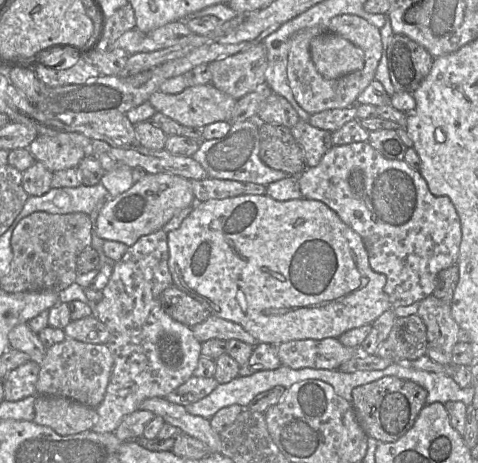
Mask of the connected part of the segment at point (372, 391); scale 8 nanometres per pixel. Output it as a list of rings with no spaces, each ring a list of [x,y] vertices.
[[[387,376],[354,388],[351,405],[367,437],[379,443],[392,443],[399,440],[414,425],[420,411],[427,405],[427,395],[426,389],[415,382]]]

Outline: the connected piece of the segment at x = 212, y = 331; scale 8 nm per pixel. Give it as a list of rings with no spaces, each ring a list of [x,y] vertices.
[[[210,315],[206,320],[193,326],[191,329],[194,337],[200,343],[213,338],[225,341],[236,339],[245,342],[252,347],[255,347],[259,343],[257,339],[241,325],[215,315]]]

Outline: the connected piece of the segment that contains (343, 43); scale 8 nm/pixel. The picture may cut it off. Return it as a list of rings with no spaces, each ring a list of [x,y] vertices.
[[[324,32],[312,39],[310,54],[316,70],[326,79],[336,79],[364,66],[364,53],[347,39]]]

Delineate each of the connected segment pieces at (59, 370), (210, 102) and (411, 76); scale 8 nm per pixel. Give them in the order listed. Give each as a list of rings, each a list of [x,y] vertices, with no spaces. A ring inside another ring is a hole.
[[[67,337],[63,342],[46,348],[36,383],[36,396],[65,397],[89,407],[96,408],[102,402],[106,394],[112,367],[113,356],[106,344],[91,344]]]
[[[209,83],[187,86],[178,94],[165,94],[158,90],[151,94],[148,102],[156,112],[182,126],[202,129],[218,121],[229,121],[237,100]]]
[[[393,34],[387,58],[395,91],[411,94],[429,74],[435,59],[423,46],[402,34]]]

